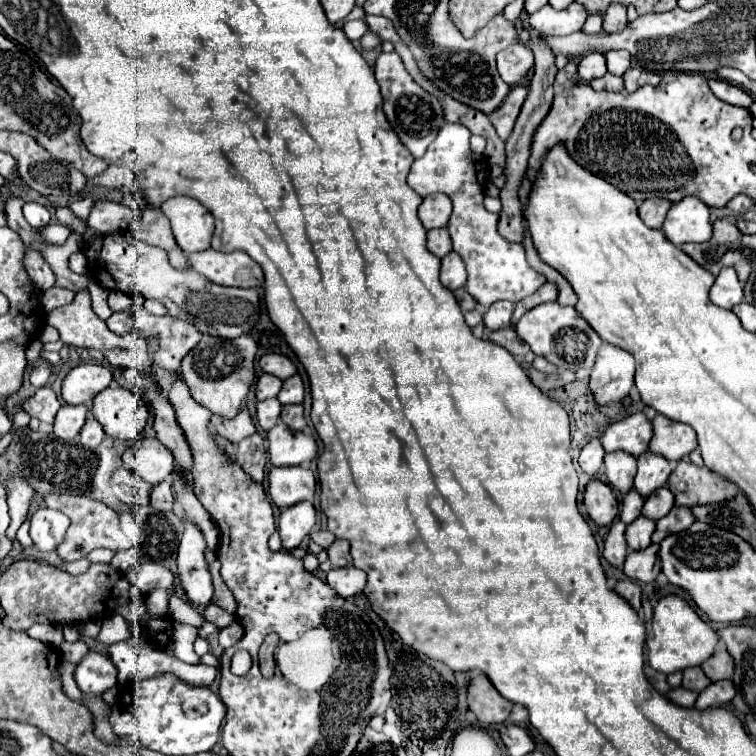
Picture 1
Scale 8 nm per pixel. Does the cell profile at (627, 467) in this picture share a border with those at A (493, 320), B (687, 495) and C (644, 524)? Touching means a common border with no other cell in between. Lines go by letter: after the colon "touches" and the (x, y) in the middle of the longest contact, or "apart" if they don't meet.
A: apart
B: apart
C: apart

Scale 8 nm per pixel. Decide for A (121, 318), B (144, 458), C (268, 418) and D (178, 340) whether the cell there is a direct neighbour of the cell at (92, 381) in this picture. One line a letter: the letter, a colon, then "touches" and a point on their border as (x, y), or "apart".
A: apart
B: apart
C: apart
D: apart

